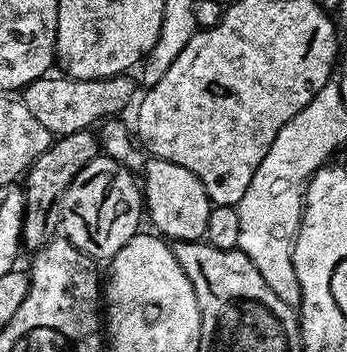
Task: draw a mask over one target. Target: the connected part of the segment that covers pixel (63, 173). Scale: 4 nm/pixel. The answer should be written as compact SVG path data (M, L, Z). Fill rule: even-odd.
M86 130L58 136L53 144L29 167L23 177L25 189L25 217L23 218L23 230L21 239L24 247L36 250L45 245L46 242L58 235L61 222L61 207L63 206L63 194L67 194L67 186L91 162L99 155L99 136L96 131Z

